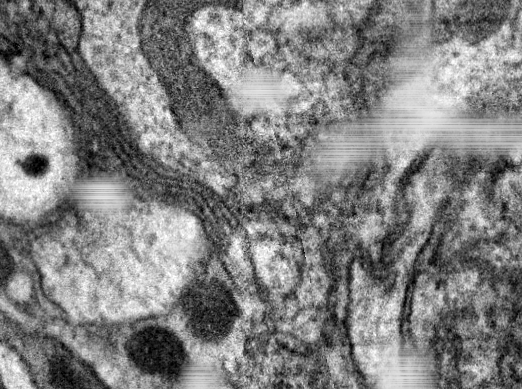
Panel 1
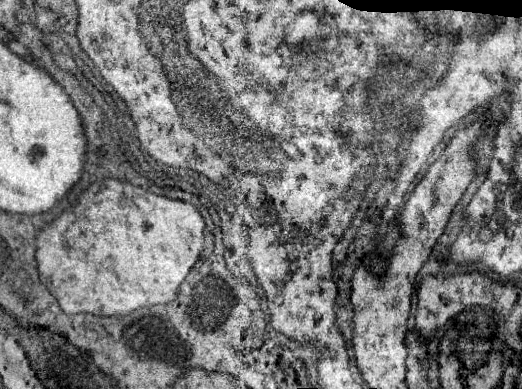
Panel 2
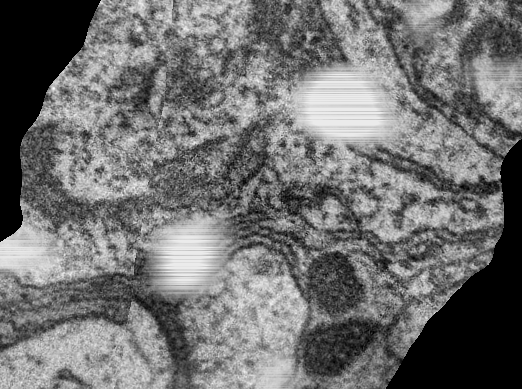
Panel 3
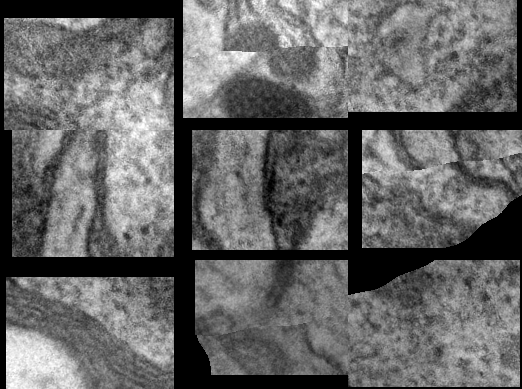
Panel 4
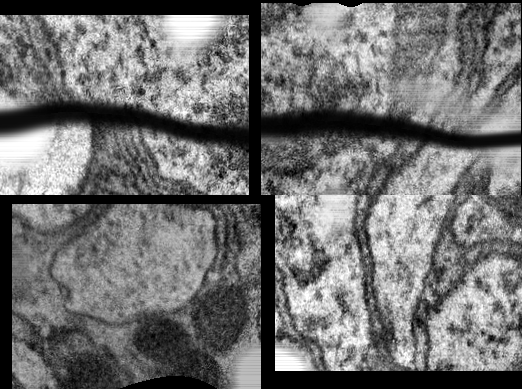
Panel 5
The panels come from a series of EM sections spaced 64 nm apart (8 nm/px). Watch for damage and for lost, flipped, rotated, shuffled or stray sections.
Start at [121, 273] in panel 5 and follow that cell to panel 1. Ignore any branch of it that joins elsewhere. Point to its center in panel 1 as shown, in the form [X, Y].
[118, 258]

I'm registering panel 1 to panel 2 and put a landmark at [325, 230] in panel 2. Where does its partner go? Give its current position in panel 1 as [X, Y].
[322, 217]

